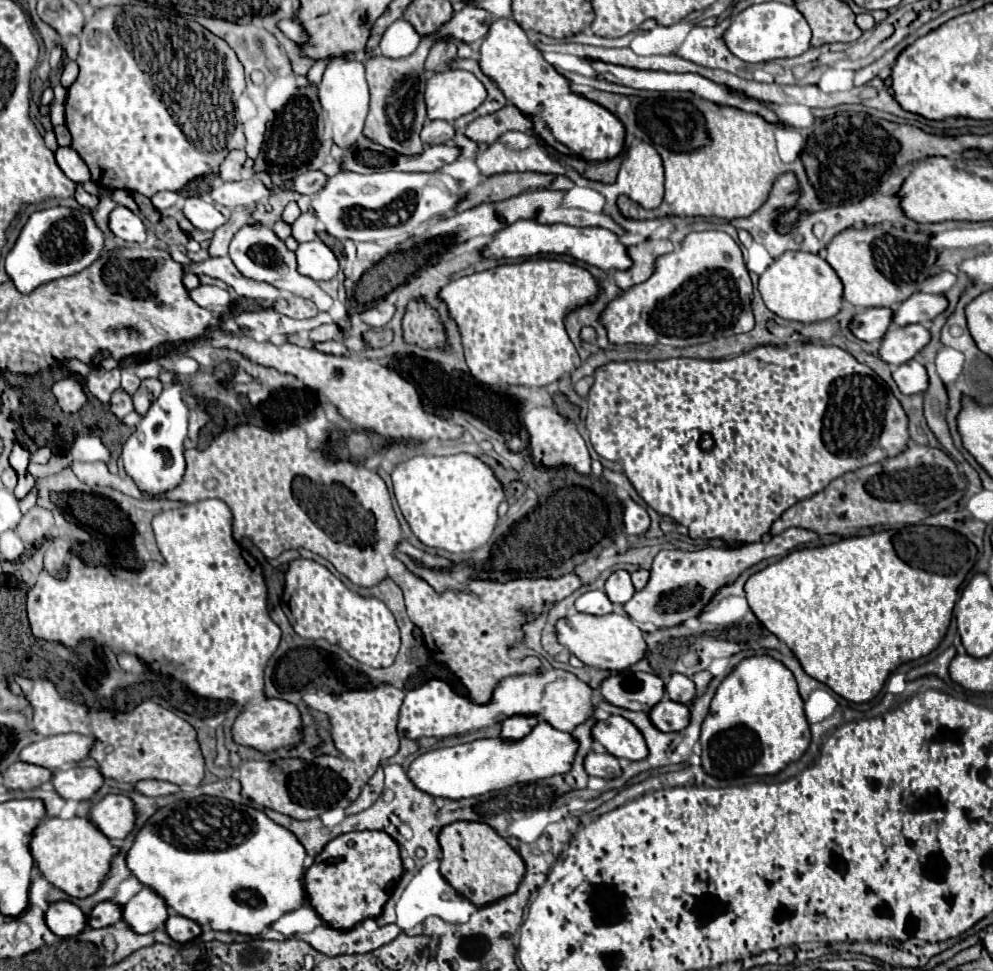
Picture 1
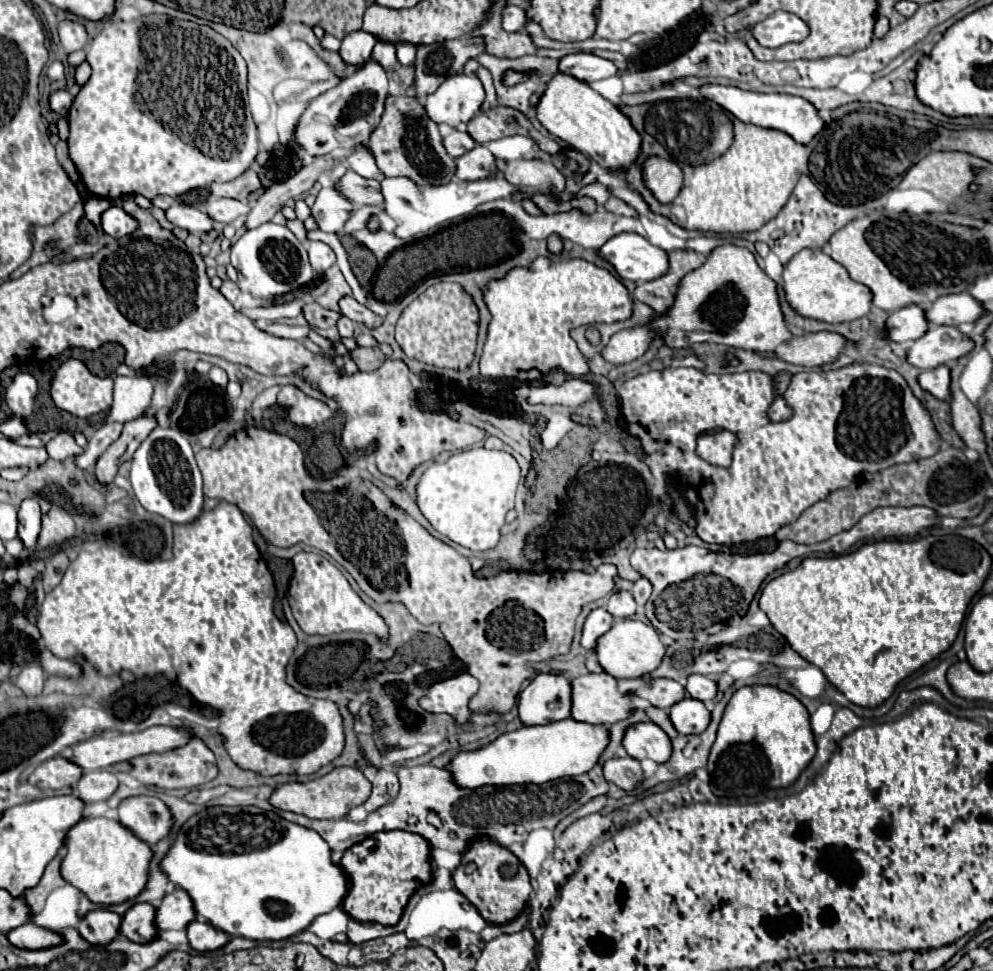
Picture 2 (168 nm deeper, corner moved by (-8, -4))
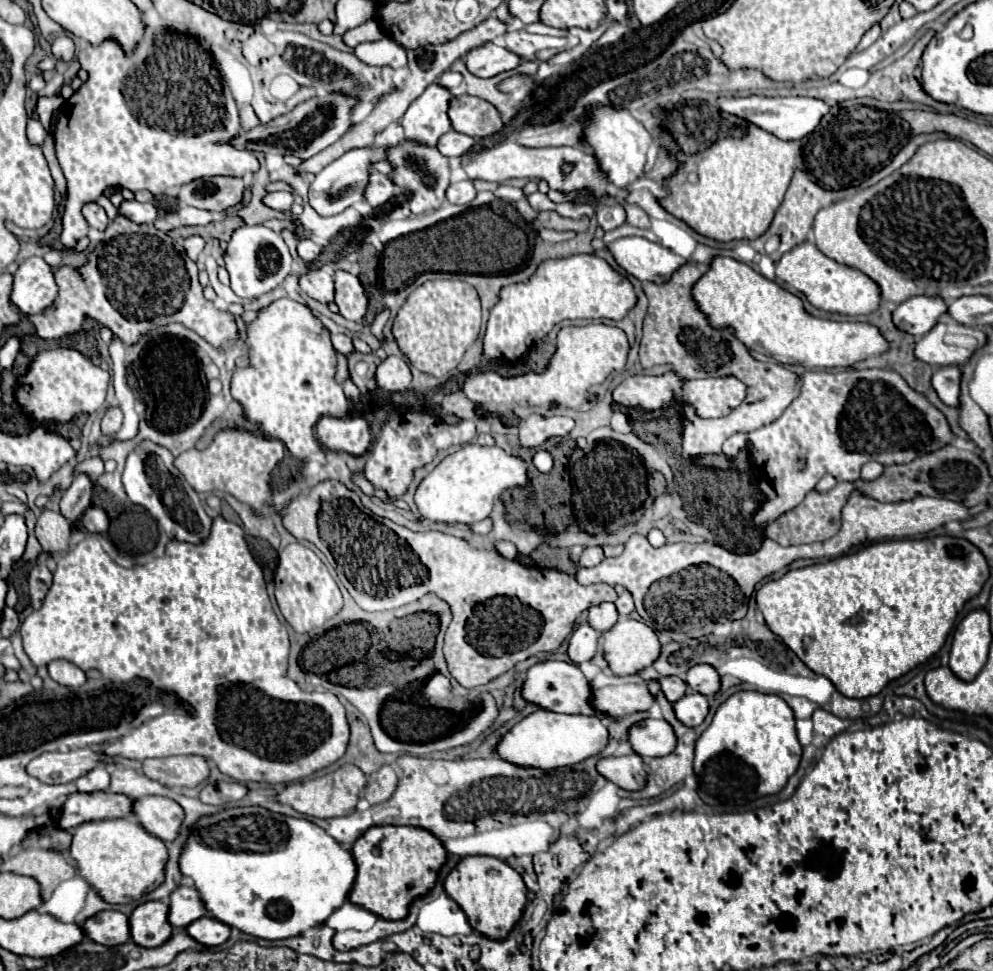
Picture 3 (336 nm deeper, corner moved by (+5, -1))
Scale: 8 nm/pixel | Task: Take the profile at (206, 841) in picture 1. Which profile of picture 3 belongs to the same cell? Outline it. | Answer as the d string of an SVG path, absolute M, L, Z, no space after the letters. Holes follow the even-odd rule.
M234 807L234 809L224 809L212 817L202 817L196 825L194 825L194 833L188 837L186 849L180 857L180 871L184 877L192 877L196 883L196 889L200 891L202 901L206 903L206 909L212 917L224 921L230 927L236 927L248 935L260 937L260 939L288 939L288 937L296 937L312 927L322 925L340 905L344 905L344 901L348 899L348 893L354 885L356 879L356 863L354 857L348 849L344 849L334 837L330 837L322 827L318 827L316 823L308 821L308 819L296 819L296 817L286 817L280 813L272 813L264 807Z

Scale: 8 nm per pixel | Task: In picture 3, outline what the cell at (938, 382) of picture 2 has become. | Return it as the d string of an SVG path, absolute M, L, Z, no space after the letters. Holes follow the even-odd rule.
M956 365L940 367L932 377L932 387L940 395L940 399L950 407L960 405L960 379L962 379L962 369Z

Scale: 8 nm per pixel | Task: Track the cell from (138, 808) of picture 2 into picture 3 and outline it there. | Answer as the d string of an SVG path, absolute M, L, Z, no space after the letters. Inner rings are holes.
M144 797L134 801L134 815L140 825L162 841L174 841L184 821L184 809L168 797Z

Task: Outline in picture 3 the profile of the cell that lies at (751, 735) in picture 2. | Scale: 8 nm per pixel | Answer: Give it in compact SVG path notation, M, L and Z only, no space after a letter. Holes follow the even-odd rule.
M738 691L724 701L710 727L696 741L694 773L700 799L714 811L724 813L782 791L802 757L794 721L788 703L772 693Z

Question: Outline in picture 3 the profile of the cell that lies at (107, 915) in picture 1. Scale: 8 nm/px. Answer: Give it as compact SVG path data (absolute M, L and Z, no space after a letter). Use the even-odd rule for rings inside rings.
M148 901L138 905L130 915L132 941L140 947L160 947L170 937L174 927L168 921L168 903Z

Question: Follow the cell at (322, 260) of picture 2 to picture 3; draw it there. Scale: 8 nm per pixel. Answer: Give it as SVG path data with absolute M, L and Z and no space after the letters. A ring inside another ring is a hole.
M300 239L298 241L298 255L306 261L306 263L312 263L318 255L320 255L322 247L310 239Z

